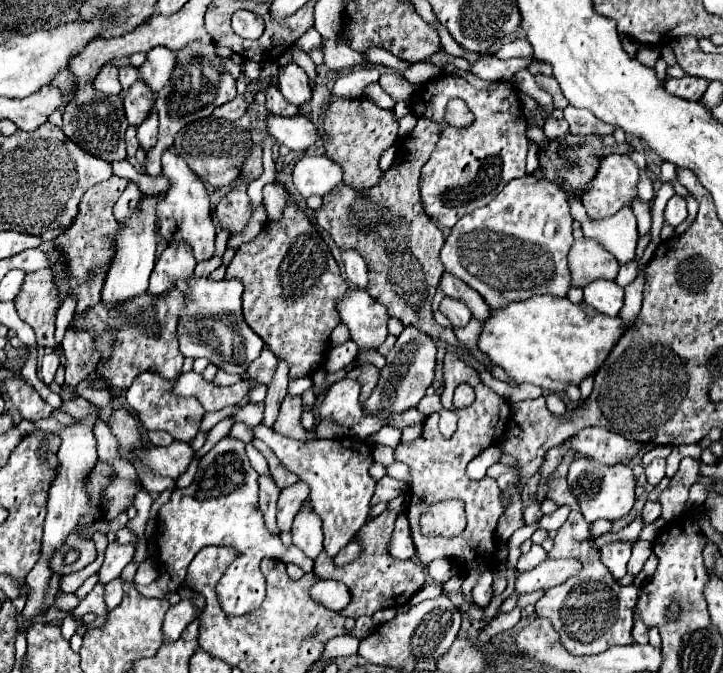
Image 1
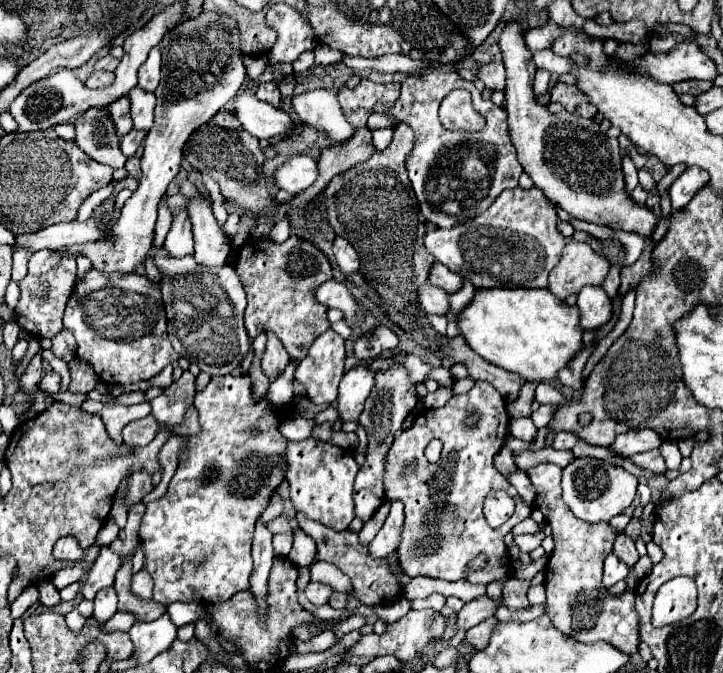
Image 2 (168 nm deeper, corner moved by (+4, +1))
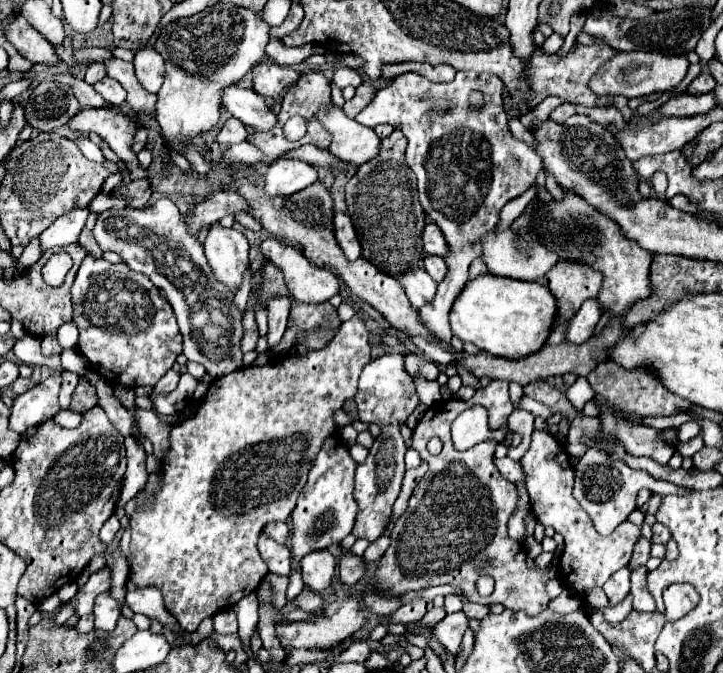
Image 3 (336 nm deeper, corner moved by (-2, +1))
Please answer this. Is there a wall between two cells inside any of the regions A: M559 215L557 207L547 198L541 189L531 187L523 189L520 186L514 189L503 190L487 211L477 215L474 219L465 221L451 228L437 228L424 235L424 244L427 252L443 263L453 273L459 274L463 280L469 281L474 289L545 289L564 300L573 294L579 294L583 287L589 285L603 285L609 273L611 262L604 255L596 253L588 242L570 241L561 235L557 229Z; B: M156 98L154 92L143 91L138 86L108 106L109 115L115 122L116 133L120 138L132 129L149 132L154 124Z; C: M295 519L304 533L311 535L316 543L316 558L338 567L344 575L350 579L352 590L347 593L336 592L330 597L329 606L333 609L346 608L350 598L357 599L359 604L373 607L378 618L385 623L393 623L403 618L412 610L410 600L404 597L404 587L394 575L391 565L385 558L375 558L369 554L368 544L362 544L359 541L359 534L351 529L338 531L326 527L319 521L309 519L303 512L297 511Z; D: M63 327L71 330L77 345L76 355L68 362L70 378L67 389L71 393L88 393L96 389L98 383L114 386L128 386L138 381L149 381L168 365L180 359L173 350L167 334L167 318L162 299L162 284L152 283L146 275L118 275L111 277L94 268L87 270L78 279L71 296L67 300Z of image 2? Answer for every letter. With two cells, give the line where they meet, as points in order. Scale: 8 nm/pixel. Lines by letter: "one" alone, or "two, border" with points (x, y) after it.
A: two, border (566, 242), (558, 262), (548, 275), (548, 287)
B: two, border (128, 96), (129, 112), (134, 128)
C: two, border (403, 596), (387, 604), (374, 604), (372, 606)
D: two, border (76, 354), (90, 364), (100, 381)

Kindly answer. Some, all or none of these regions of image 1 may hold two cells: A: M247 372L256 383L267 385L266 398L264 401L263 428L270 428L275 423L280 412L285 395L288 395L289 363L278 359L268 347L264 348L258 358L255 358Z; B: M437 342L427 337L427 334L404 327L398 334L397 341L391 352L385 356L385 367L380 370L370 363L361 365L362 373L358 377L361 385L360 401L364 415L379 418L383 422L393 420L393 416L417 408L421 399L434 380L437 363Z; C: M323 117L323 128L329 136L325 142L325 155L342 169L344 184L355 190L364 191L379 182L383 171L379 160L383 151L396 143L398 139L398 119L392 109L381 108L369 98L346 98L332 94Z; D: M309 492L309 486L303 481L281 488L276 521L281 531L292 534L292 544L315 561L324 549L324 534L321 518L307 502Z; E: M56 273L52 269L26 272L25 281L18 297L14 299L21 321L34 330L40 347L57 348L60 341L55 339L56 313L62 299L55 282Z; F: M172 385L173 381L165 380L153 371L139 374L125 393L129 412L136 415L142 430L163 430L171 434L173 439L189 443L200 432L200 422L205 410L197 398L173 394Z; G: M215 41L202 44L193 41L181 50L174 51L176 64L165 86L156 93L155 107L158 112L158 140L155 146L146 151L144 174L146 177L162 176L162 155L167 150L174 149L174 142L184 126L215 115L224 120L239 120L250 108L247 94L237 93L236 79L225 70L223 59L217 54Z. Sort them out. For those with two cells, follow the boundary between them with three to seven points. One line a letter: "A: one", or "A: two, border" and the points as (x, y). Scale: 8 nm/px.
A: two, border (278, 359), (273, 372), (267, 385)
B: two, border (380, 370), (378, 380), (362, 404)
C: one
D: two, border (306, 501), (295, 514), (290, 531)
E: one
F: one
G: two, border (238, 95), (219, 105), (212, 114)

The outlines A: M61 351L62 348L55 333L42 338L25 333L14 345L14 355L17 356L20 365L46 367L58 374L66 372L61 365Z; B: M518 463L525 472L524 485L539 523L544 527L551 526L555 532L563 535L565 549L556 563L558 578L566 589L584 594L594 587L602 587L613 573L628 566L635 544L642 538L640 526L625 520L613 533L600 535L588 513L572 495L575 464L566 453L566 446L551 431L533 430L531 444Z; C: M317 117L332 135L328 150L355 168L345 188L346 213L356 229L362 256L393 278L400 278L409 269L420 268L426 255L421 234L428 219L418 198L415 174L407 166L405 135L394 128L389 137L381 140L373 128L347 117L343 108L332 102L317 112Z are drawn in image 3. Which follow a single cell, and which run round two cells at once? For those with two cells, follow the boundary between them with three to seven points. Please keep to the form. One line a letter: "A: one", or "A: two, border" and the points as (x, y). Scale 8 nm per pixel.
A: two, border (42, 338), (40, 348), (45, 355), (51, 355), (55, 352), (59, 353)
B: one
C: two, border (381, 140), (377, 154), (371, 160), (355, 168)

